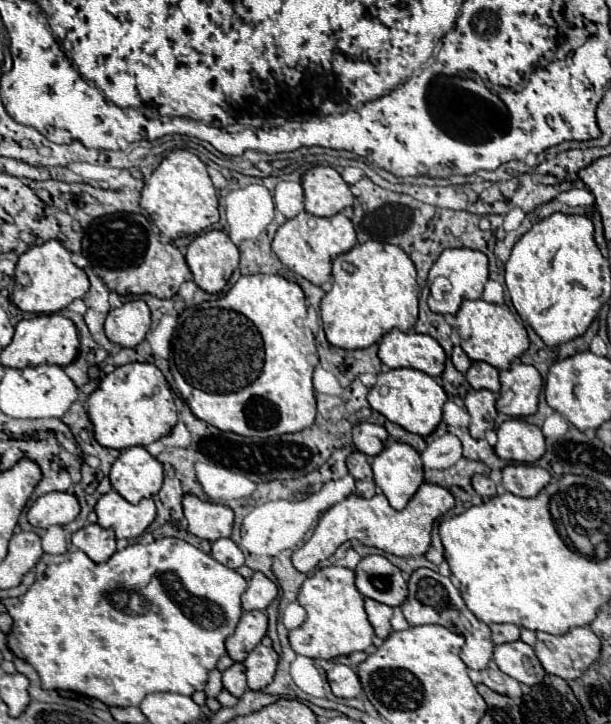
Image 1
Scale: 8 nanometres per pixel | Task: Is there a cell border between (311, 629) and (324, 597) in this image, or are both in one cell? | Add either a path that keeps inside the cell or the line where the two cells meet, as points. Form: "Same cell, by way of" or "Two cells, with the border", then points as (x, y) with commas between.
Same cell, by way of (324, 616)

